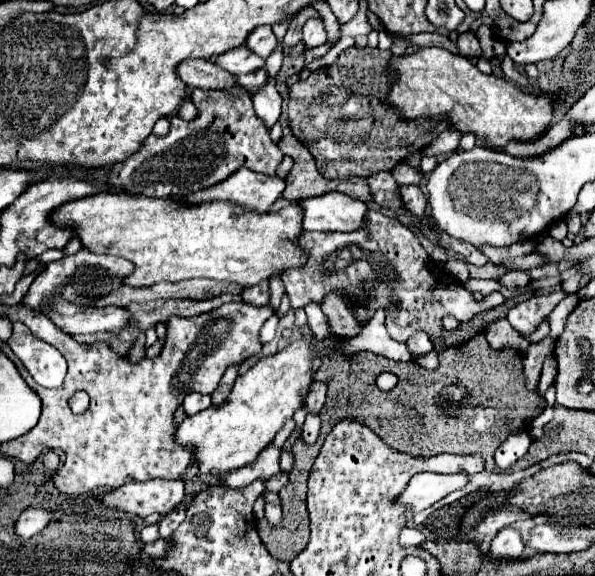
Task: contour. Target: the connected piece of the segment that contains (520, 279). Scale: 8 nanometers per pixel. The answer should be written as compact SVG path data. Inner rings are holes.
M511 270L499 278L503 288L525 288L529 284L529 274L523 270Z

